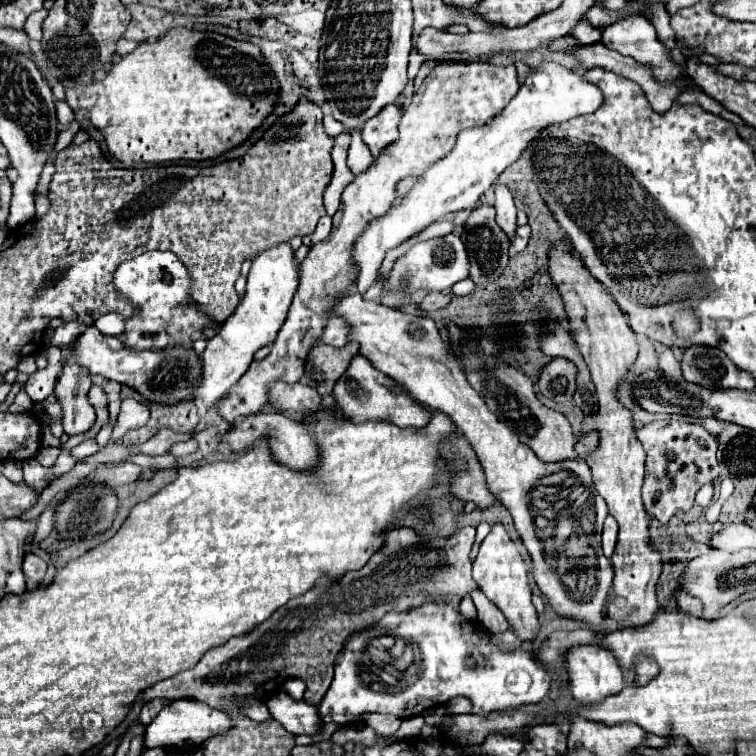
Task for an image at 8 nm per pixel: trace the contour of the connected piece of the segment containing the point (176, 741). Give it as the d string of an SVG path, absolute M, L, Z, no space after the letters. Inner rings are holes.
M177 699L163 707L163 711L147 725L145 729L145 747L161 747L161 749L197 749L207 737L215 733L225 733L231 729L231 721L225 713L211 709L209 705L203 705L199 701L189 699Z

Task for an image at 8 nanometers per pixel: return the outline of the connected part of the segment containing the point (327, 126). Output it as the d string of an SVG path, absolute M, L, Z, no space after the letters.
M332 115L324 116L323 126L325 132L331 137L336 137L344 130L344 125L339 121L334 121L334 117Z

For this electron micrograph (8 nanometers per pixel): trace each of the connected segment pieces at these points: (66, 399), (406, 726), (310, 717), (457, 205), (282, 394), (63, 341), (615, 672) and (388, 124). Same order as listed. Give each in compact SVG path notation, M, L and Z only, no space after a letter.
M67 361L55 385L57 403L61 405L63 411L61 425L67 435L83 433L95 423L95 411L87 401L89 387L91 387L89 373L83 367L75 365L73 361Z
M415 715L415 717L407 717L407 719L403 719L403 723L401 723L401 727L399 727L399 731L395 733L395 735L391 735L391 737L383 737L383 741L387 743L387 745L391 745L391 743L395 743L395 741L403 741L403 739L411 739L411 737L417 737L419 735L419 731L421 731L421 727L423 727L423 717L421 715Z
M279 691L267 701L267 707L273 719L277 719L289 733L307 737L319 735L321 721L313 705L307 705L305 701L293 701L285 691Z
M543 63L537 69L531 69L519 93L501 113L497 113L483 127L461 131L455 147L445 157L441 157L441 161L429 165L415 181L415 185L391 205L387 215L367 223L367 229L357 237L351 249L351 261L357 269L357 291L365 293L375 283L375 277L379 277L379 265L383 263L387 251L409 241L413 235L443 217L449 217L461 209L475 209L479 197L513 161L519 159L523 149L531 139L537 137L541 129L553 123L569 121L577 115L593 113L601 103L603 93L597 85L587 83L581 75L557 63Z
M277 381L269 389L267 399L275 411L289 415L293 419L297 419L303 411L309 411L309 409L313 411L321 407L321 395L303 383L289 385L289 383Z
M67 321L63 323L61 327L57 327L51 335L51 339L47 341L47 345L57 345L57 347L63 347L63 345L71 345L77 335L85 329L87 325L85 323L79 323L79 321Z
M599 645L573 647L567 653L567 673L573 699L589 705L623 689L623 673L615 657Z
M395 101L391 105L385 105L383 111L379 111L363 125L361 137L363 137L363 143L371 149L373 157L377 157L385 149L385 145L397 139L397 125L401 121L401 115L403 115L403 109L399 101Z

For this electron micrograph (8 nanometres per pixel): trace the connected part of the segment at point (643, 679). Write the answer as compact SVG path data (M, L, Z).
M639 659L637 661L637 667L635 667L635 681L639 683L639 685L643 685L643 683L647 683L651 677L655 677L659 673L659 669L657 669L657 665L655 663L651 663L651 661L647 661L647 659Z

